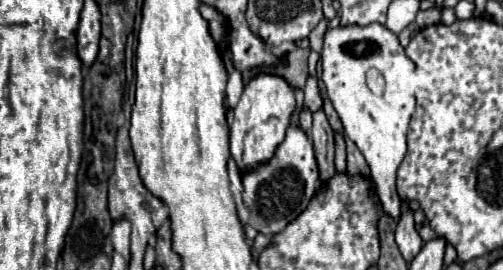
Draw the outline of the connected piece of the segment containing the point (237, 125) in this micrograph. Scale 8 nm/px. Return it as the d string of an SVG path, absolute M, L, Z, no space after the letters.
M258 73L244 85L244 93L234 107L230 123L230 153L240 171L250 171L260 163L266 163L276 147L284 141L292 113L296 109L294 89L286 79L270 73Z

